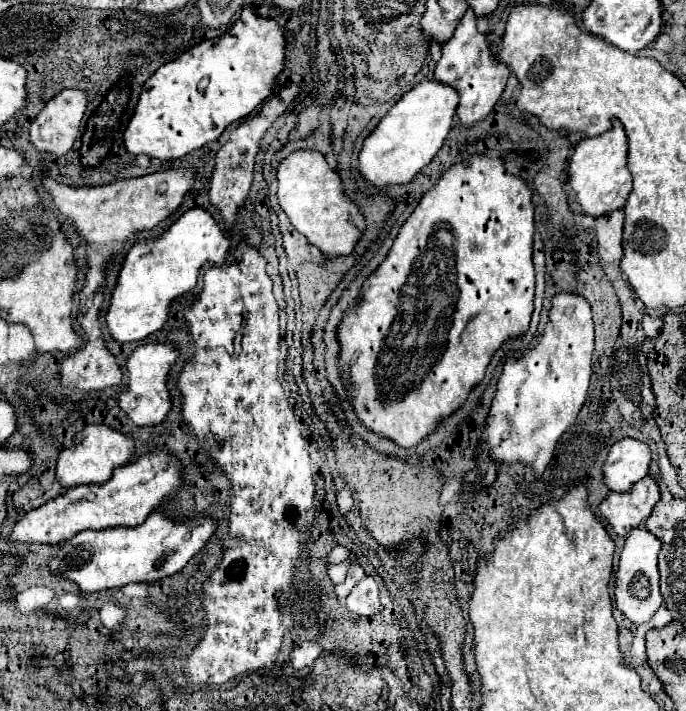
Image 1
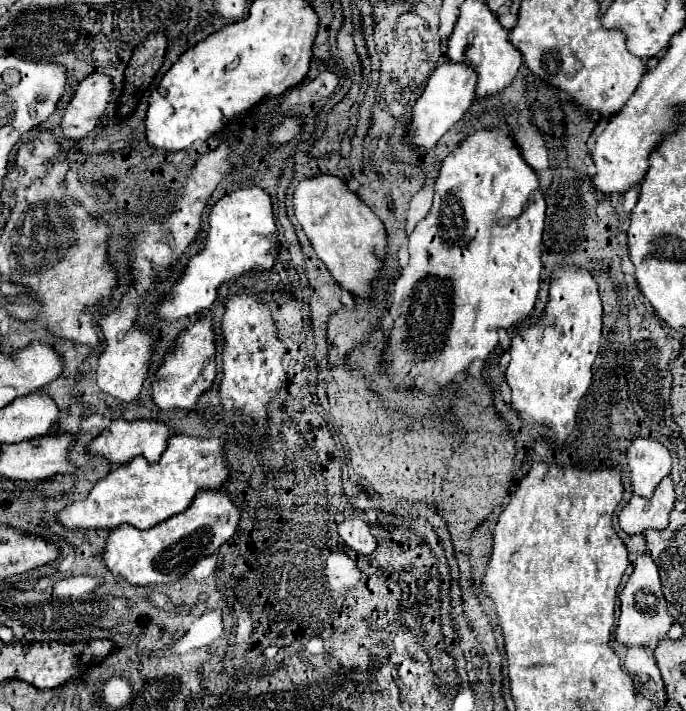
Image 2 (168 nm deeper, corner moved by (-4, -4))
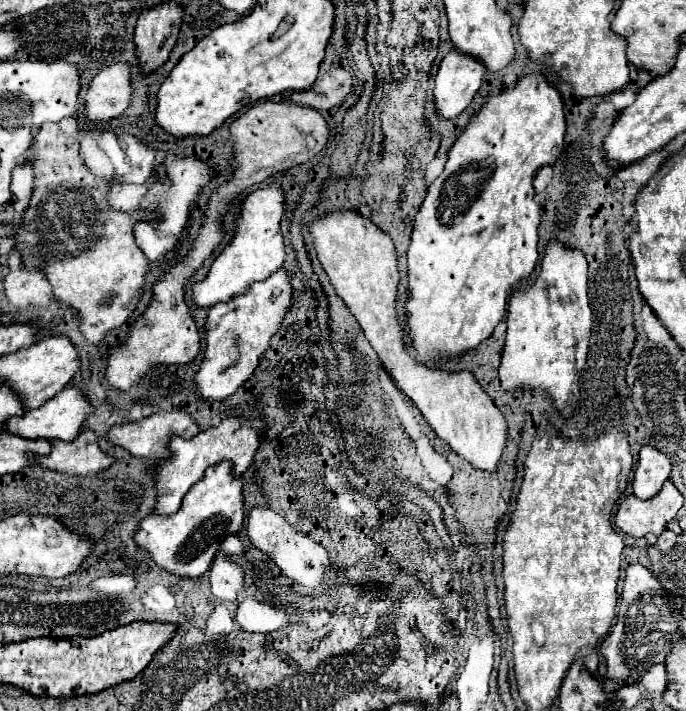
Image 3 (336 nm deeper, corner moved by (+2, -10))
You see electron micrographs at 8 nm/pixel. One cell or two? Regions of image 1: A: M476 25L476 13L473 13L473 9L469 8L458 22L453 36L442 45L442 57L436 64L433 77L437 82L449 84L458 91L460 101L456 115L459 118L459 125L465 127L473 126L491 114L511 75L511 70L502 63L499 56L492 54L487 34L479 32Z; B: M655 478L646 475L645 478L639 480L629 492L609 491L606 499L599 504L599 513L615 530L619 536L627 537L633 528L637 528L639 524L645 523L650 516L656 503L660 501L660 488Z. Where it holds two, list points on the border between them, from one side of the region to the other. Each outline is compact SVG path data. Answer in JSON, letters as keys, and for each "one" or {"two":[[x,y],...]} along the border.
{"A":"one","B":"one"}

